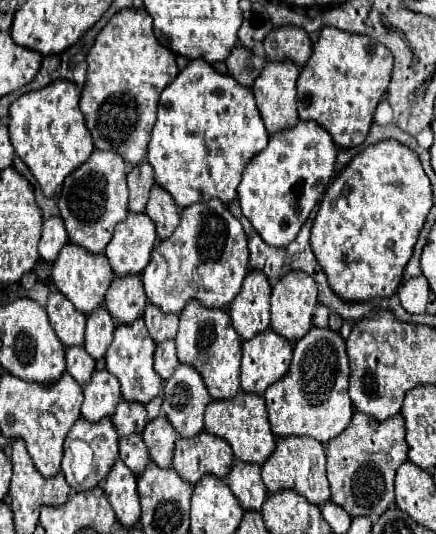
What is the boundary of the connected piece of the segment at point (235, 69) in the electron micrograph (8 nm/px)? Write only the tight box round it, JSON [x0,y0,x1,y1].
[225,46,265,88]

